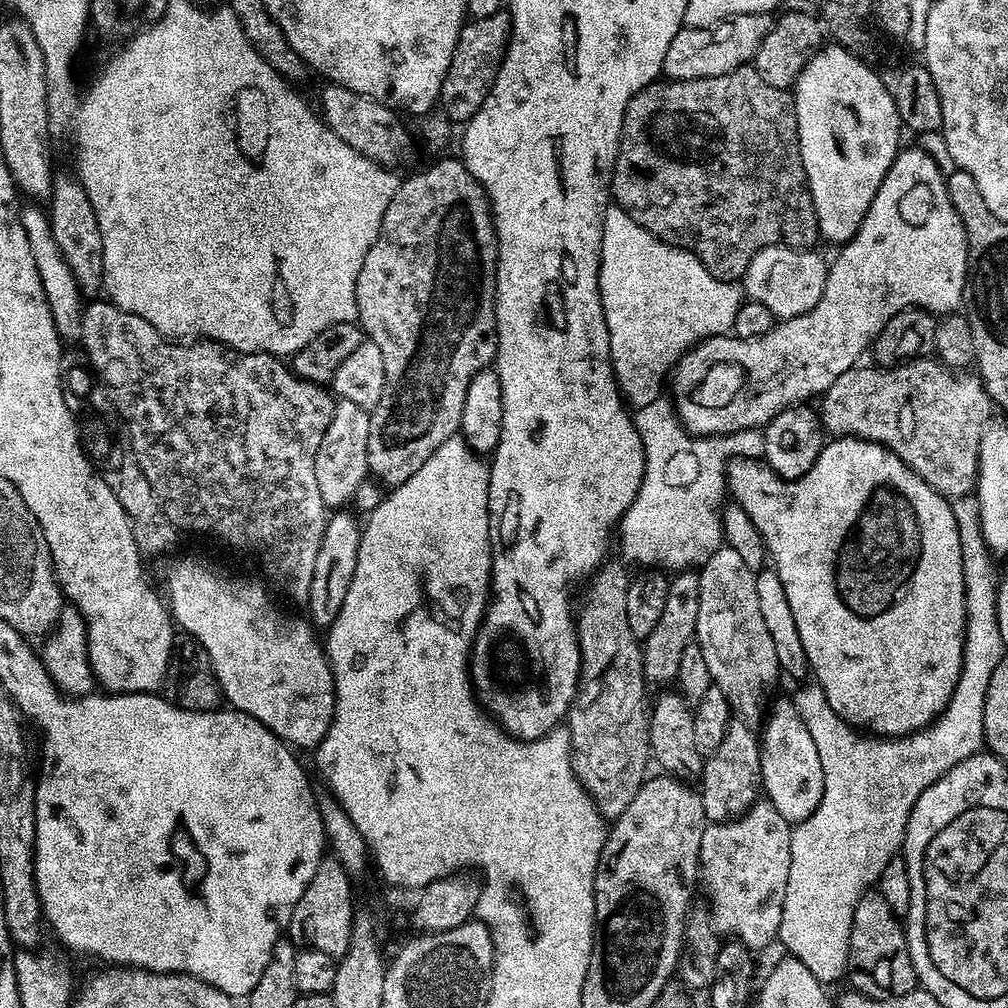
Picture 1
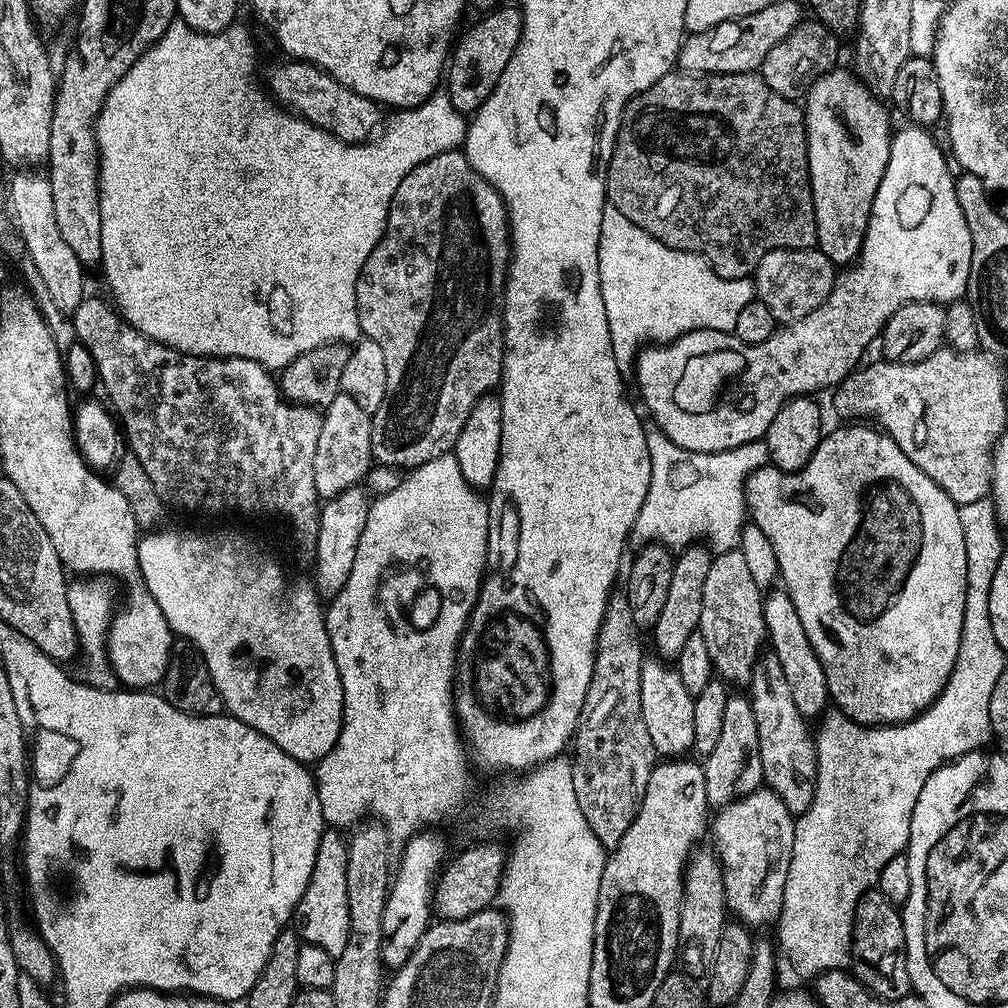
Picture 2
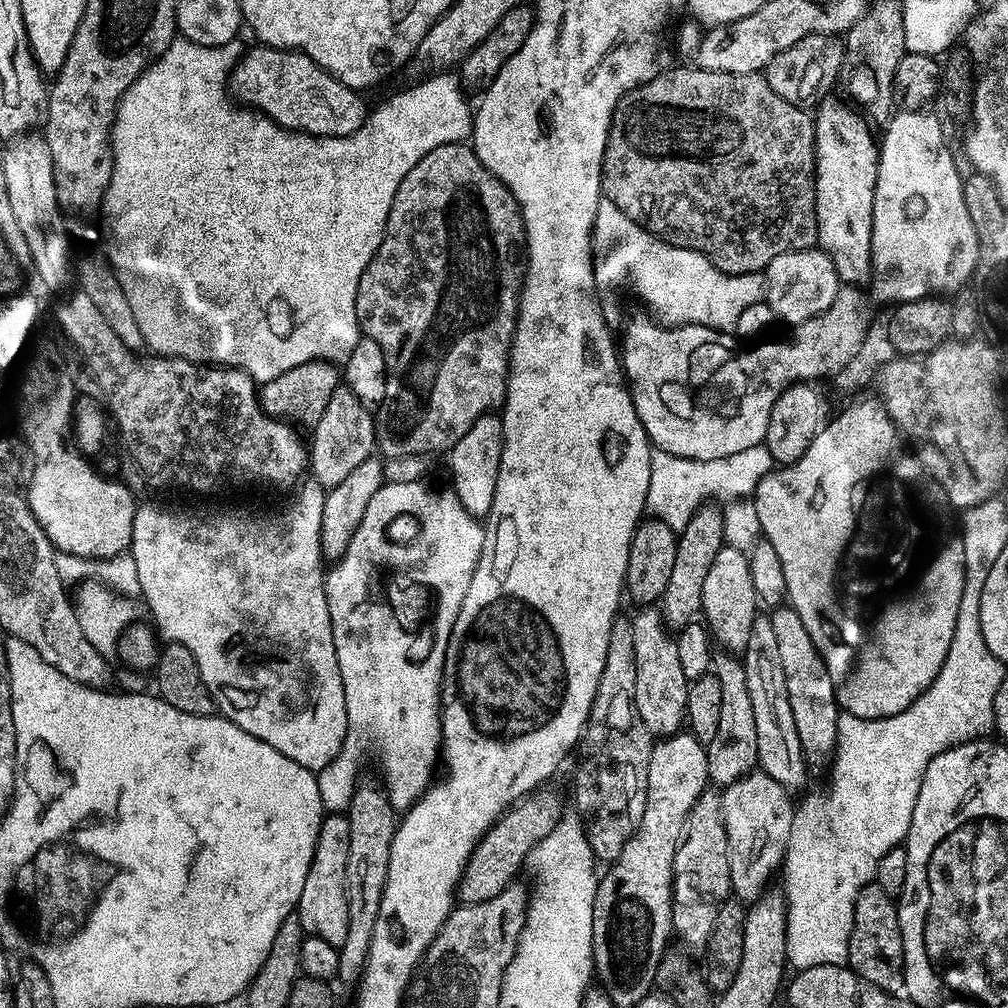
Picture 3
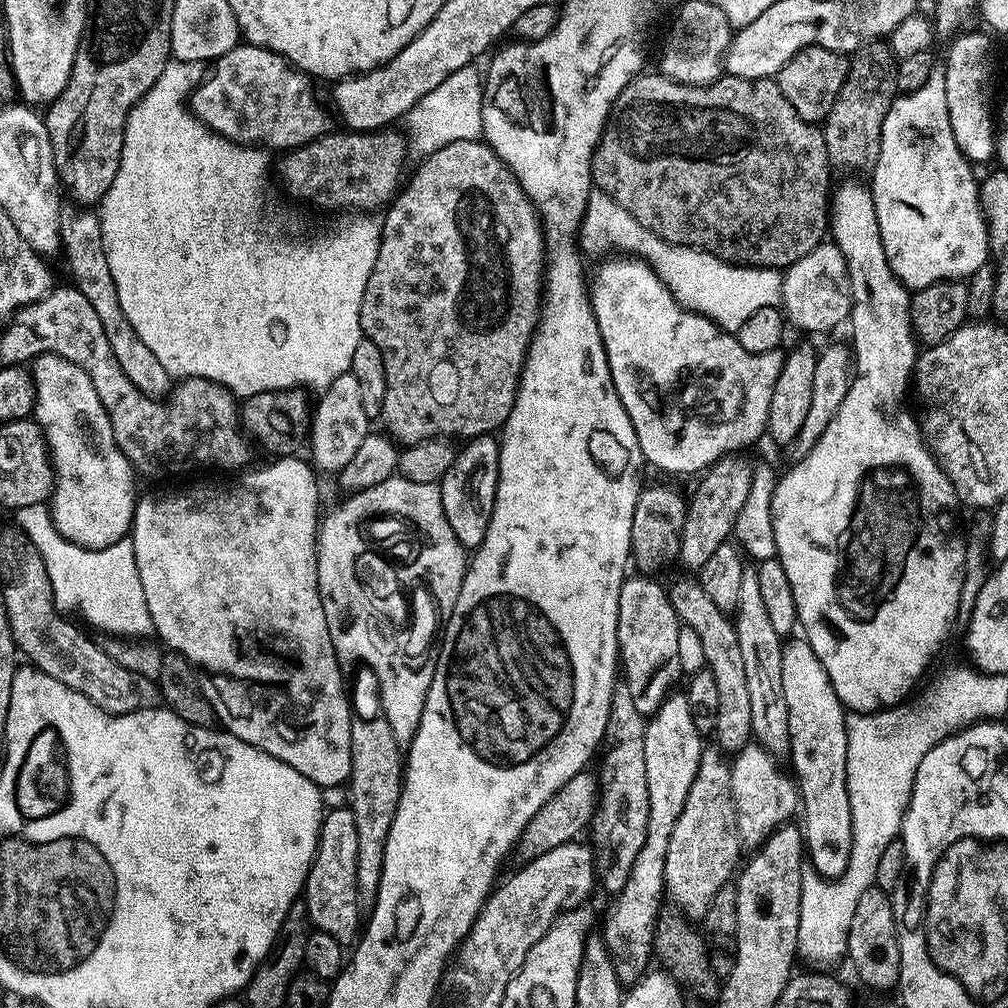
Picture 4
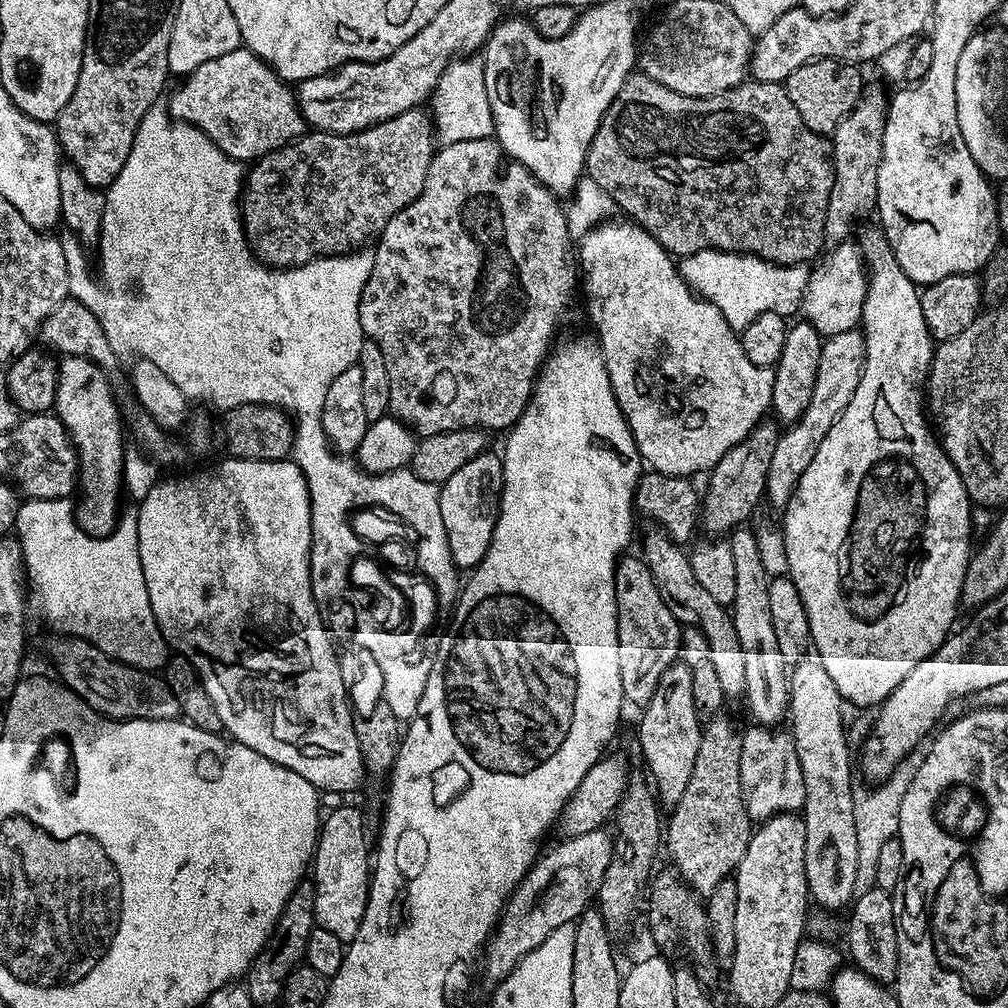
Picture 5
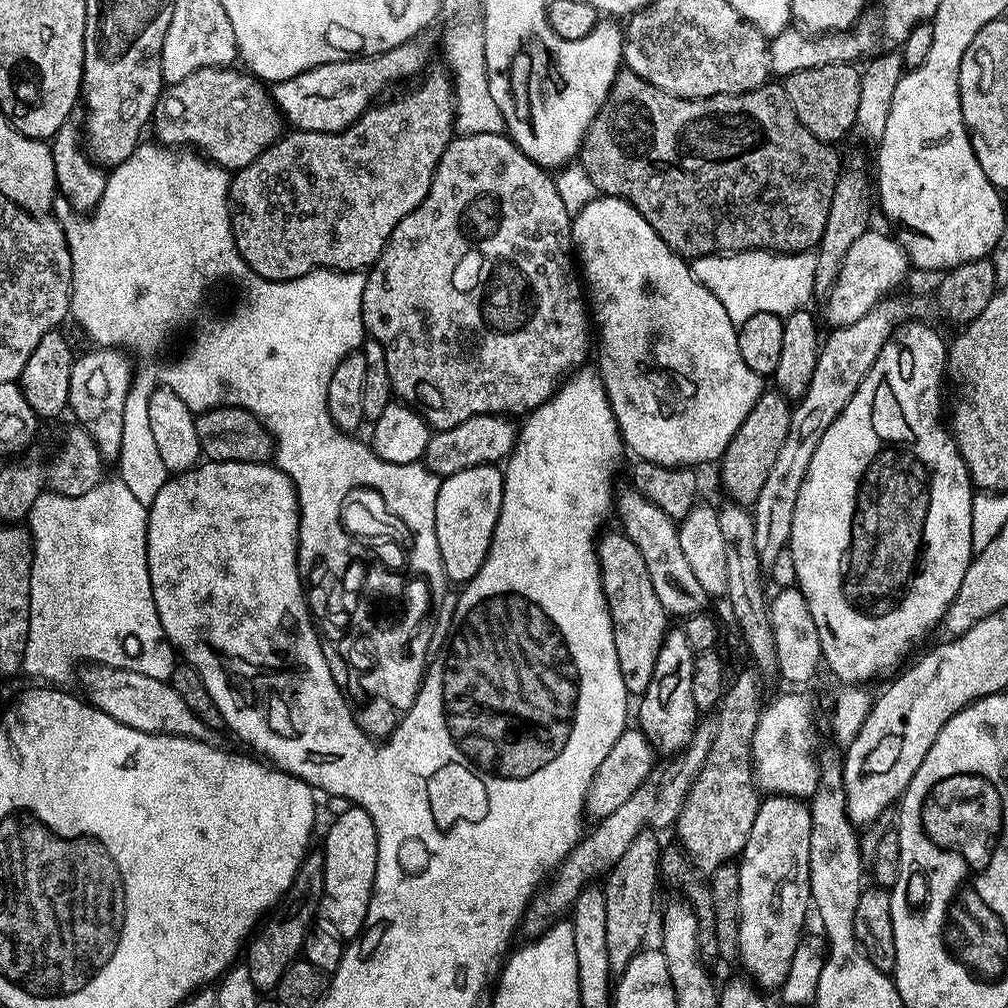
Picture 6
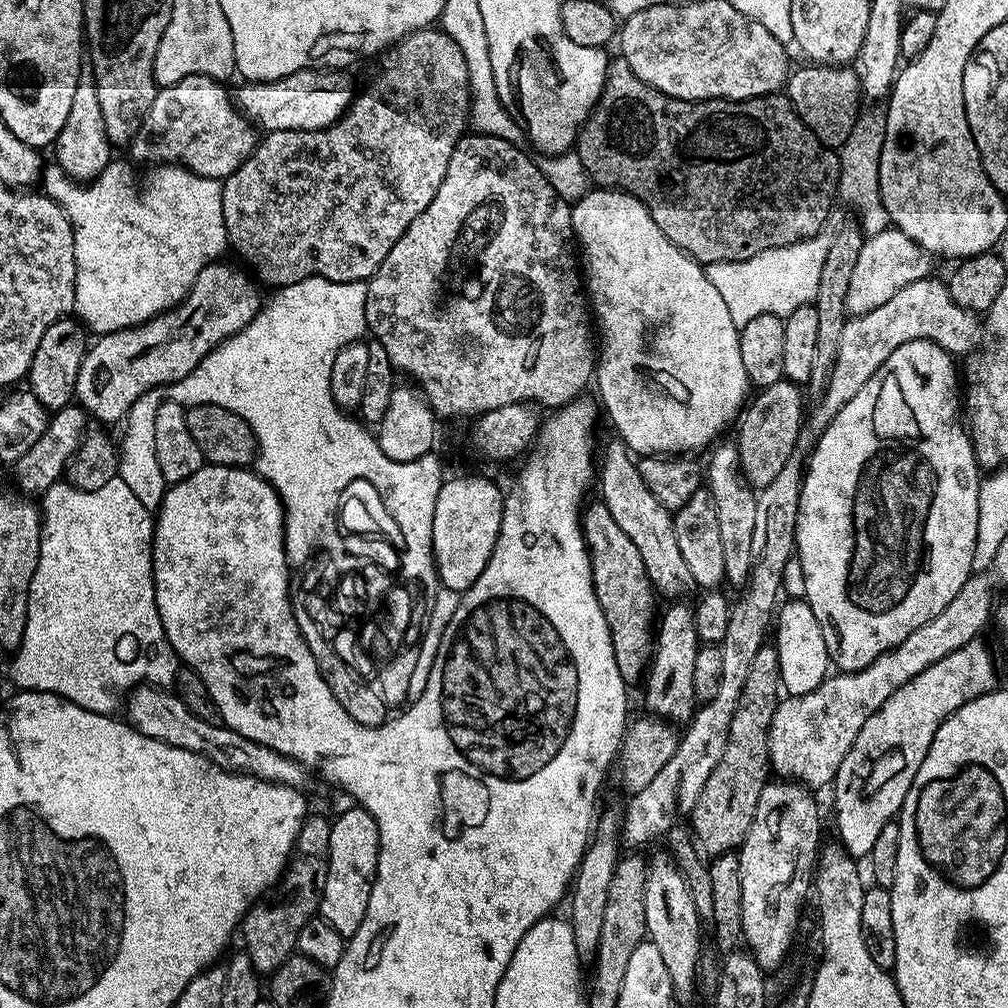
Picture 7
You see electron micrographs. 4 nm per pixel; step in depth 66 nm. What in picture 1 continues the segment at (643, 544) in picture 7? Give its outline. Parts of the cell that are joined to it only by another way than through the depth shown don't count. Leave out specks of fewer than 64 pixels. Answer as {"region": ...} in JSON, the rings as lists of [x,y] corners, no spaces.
{"region":[[[739,718],[726,726],[726,738],[704,761],[704,773],[698,781],[698,791],[704,807],[704,819],[708,822],[737,820],[755,804],[762,792],[760,783],[760,742],[753,727]]]}

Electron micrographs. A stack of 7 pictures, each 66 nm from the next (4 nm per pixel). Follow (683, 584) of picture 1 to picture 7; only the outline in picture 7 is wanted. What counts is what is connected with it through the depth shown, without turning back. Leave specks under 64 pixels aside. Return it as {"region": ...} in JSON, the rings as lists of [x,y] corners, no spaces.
{"region":[[[790,380],[774,382],[759,389],[747,401],[746,407],[738,417],[734,443],[740,459],[740,474],[753,489],[765,488],[793,453],[802,423],[800,392],[801,389]]]}

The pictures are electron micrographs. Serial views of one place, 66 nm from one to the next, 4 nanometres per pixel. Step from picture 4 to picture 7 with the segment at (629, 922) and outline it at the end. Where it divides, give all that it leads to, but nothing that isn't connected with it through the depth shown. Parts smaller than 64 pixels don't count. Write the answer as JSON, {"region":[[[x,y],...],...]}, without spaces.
{"region":[[[684,602],[669,604],[672,605],[658,616],[658,627],[654,632],[654,651],[646,669],[648,685],[644,688],[644,700],[653,717],[665,722],[687,722],[698,707],[694,694],[694,658],[702,645],[694,630],[693,609],[689,605],[687,608],[684,605],[687,603]]]}

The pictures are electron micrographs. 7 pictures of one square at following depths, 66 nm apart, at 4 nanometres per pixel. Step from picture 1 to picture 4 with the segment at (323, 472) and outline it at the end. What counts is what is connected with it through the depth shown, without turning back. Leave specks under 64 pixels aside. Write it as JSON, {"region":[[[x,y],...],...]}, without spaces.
{"region":[[[350,370],[334,378],[334,382],[330,382],[330,386],[323,389],[319,396],[320,401],[314,404],[310,412],[310,460],[321,473],[339,474],[350,462],[350,458],[358,454],[358,446],[362,446],[362,442],[370,434],[370,409],[362,402],[362,386],[358,386],[358,378],[354,378]]]}

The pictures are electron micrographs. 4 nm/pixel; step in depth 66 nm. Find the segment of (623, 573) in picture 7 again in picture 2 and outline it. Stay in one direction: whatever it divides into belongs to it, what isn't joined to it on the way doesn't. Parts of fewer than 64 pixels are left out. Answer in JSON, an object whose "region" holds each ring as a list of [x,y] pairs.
{"region":[[[645,658],[640,679],[640,705],[642,722],[646,722],[657,757],[687,757],[694,742],[694,702],[686,686],[682,686],[682,678],[678,678],[675,667],[659,658]]]}

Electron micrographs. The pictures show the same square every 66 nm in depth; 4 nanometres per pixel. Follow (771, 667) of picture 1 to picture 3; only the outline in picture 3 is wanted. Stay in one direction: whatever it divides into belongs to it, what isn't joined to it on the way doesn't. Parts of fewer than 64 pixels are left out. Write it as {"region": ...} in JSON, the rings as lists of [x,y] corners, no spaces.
{"region":[[[725,546],[722,550],[718,550],[710,571],[706,574],[706,586],[702,586],[703,623],[713,641],[723,651],[740,654],[750,642],[750,630],[757,615],[758,601],[751,578],[749,557],[742,550]]]}

